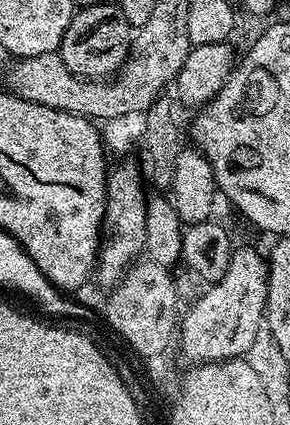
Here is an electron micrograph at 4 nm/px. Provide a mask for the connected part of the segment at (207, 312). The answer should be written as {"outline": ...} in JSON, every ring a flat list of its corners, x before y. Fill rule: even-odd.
{"outline":[[237,246,230,257,230,265,226,265,226,273,217,283,207,288,208,292,189,309,183,312,178,323,178,347,189,359,189,364,222,363,226,359,238,359,247,356,247,351,256,343,268,310,268,260,259,255,252,247]]}

